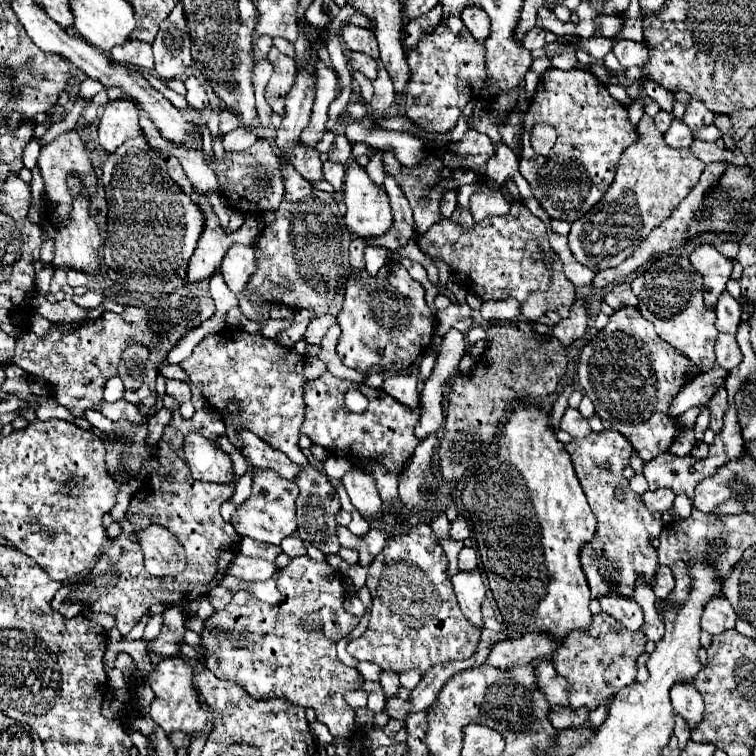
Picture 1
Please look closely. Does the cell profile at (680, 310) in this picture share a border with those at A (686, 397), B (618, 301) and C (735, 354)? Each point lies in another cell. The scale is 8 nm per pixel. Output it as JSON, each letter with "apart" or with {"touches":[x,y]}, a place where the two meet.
{"A":{"touches":[708,370]},"B":{"touches":[636,295]},"C":{"touches":[713,348]}}

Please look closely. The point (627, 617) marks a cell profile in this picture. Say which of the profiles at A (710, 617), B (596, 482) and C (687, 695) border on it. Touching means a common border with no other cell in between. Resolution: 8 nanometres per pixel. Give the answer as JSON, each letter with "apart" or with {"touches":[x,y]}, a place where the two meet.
{"A":"apart","B":{"touches":[615,594]},"C":"apart"}

